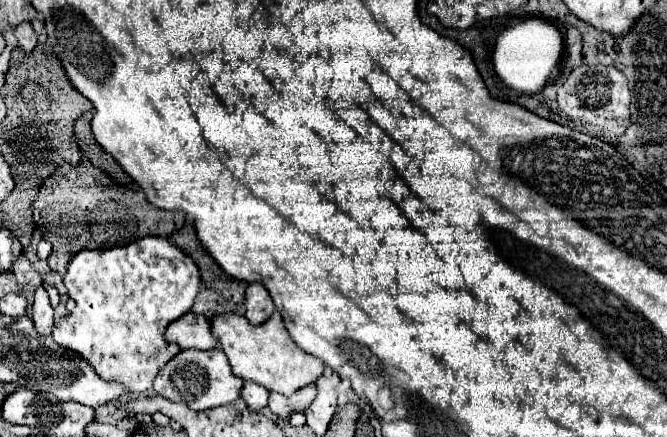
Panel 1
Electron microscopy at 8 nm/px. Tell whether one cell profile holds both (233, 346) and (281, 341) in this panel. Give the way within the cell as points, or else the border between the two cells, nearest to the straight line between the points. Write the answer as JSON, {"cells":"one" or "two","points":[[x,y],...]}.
{"cells":"one","points":[[258,356]]}

